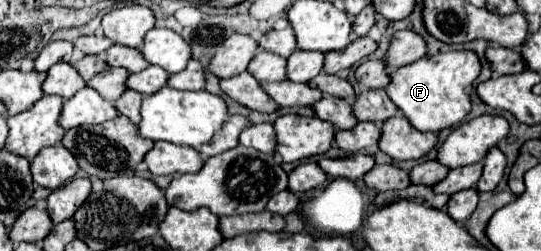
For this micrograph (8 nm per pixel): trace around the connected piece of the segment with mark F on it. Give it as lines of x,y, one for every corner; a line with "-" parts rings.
449,51
439,53
435,57
423,57
411,65
393,69
389,73
389,85
385,87
391,101
399,107
401,115
417,129
439,133
447,127
455,127
463,121
463,117
471,111
469,95
465,87
469,87
481,71
479,57
473,51

